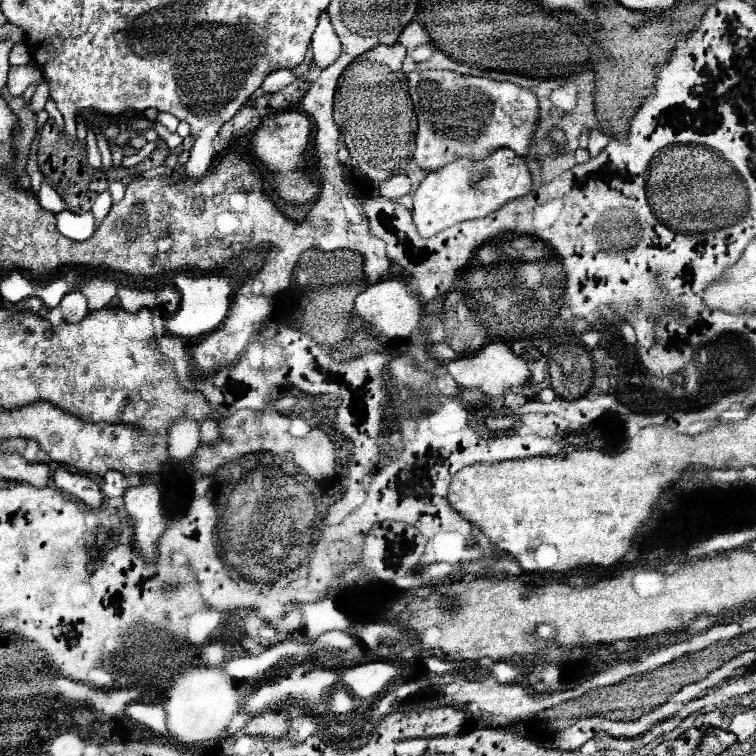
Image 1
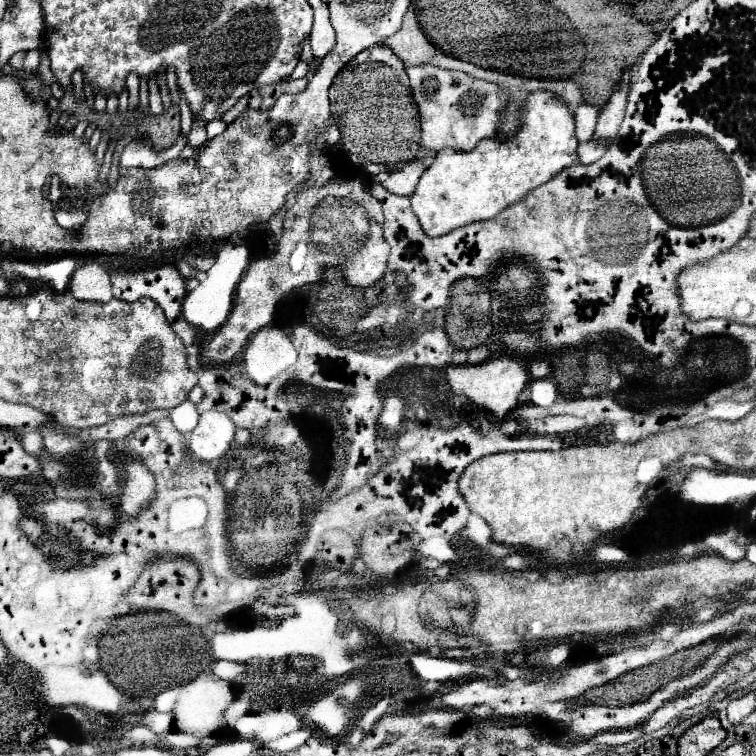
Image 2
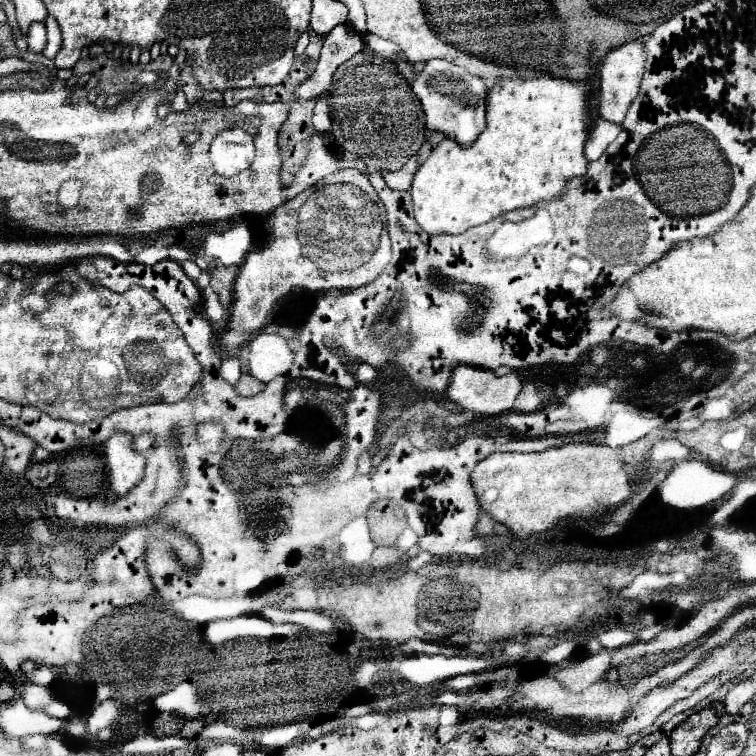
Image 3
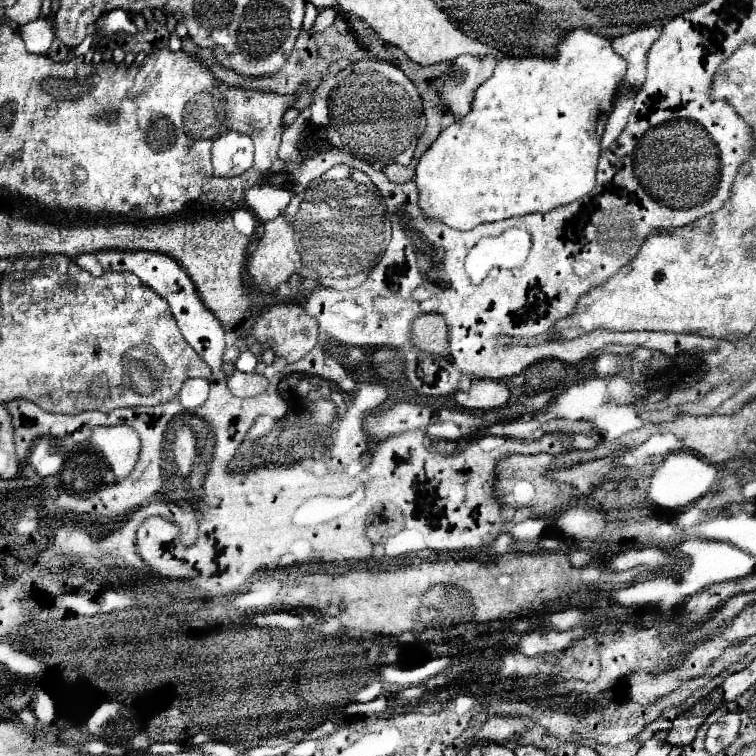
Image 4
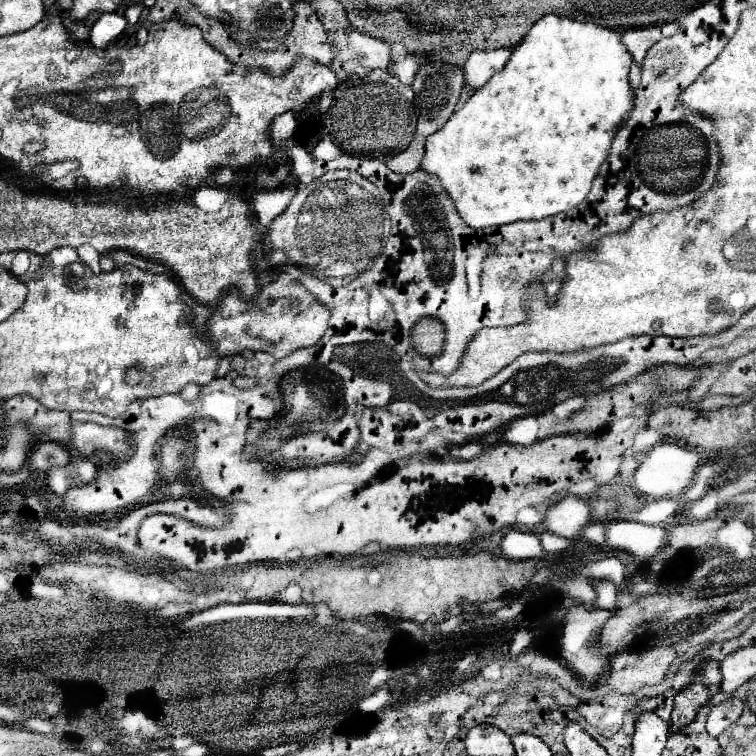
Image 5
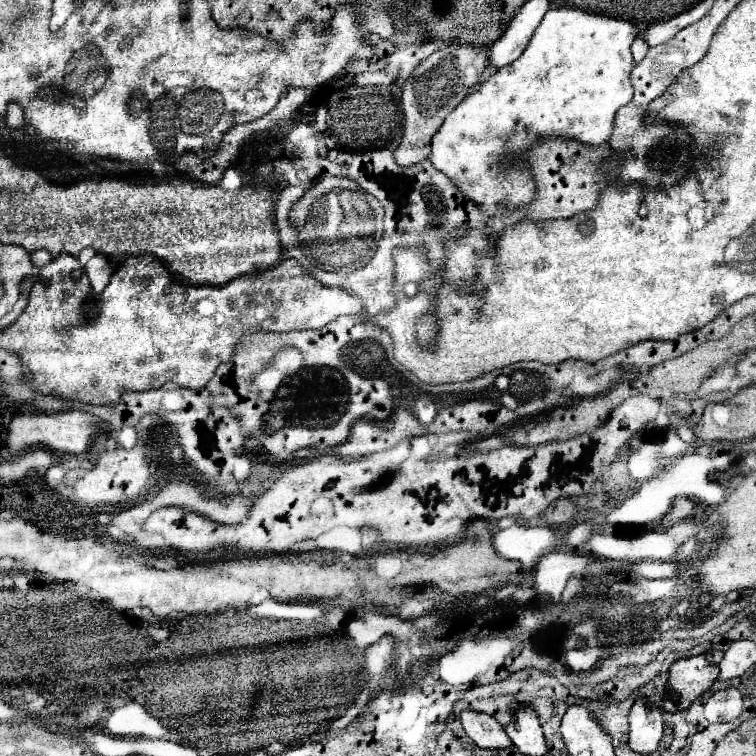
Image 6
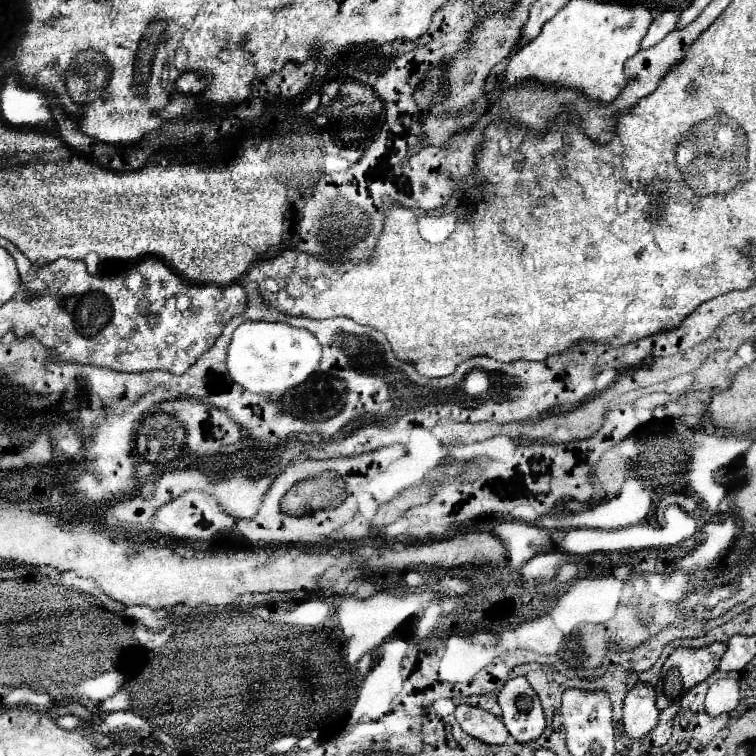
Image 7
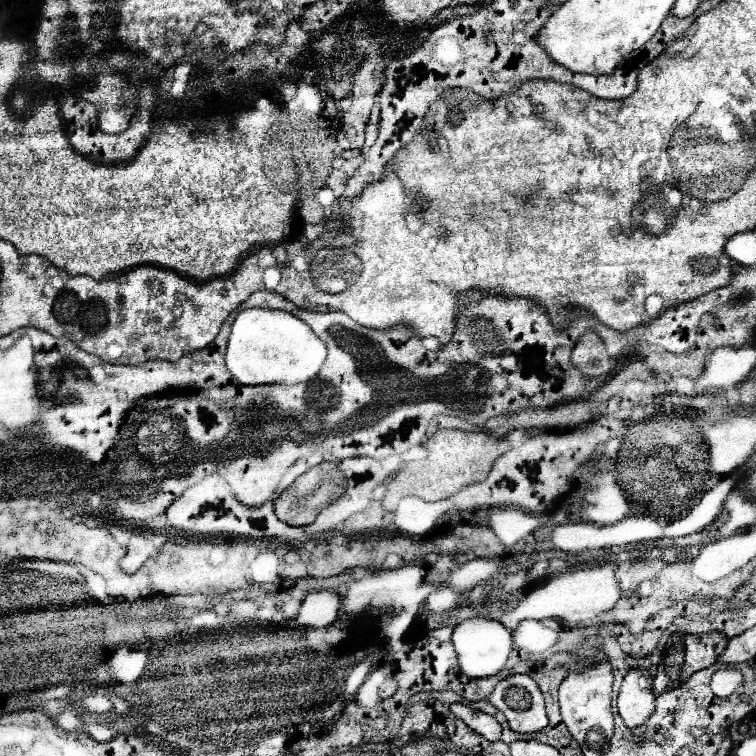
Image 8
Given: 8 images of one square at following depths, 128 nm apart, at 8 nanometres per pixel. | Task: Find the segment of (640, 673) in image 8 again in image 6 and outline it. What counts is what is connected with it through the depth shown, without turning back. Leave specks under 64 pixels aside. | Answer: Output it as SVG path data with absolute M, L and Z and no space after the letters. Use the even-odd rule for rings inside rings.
M640 696L630 708L630 748L638 754L650 754L656 750L662 738L662 712L658 706L650 704L646 696Z

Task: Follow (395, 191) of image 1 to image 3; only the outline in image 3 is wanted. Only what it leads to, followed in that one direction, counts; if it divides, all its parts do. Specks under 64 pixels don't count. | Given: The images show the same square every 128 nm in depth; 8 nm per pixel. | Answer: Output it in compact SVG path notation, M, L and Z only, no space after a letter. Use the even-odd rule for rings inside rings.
M424 142L424 146L422 146L400 170L396 170L396 172L384 172L386 184L388 184L390 188L394 188L394 190L410 190L414 172L416 172L416 168L430 156L430 150L432 150L430 142Z

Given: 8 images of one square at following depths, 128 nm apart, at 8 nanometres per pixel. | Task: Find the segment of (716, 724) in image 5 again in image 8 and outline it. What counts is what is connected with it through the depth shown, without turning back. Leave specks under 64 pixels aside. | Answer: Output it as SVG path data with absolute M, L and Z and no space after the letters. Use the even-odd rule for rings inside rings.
M724 668L724 670L718 670L714 672L712 676L712 692L718 696L718 698L728 698L736 688L738 684L742 682L742 672L740 670L732 670L732 668Z

